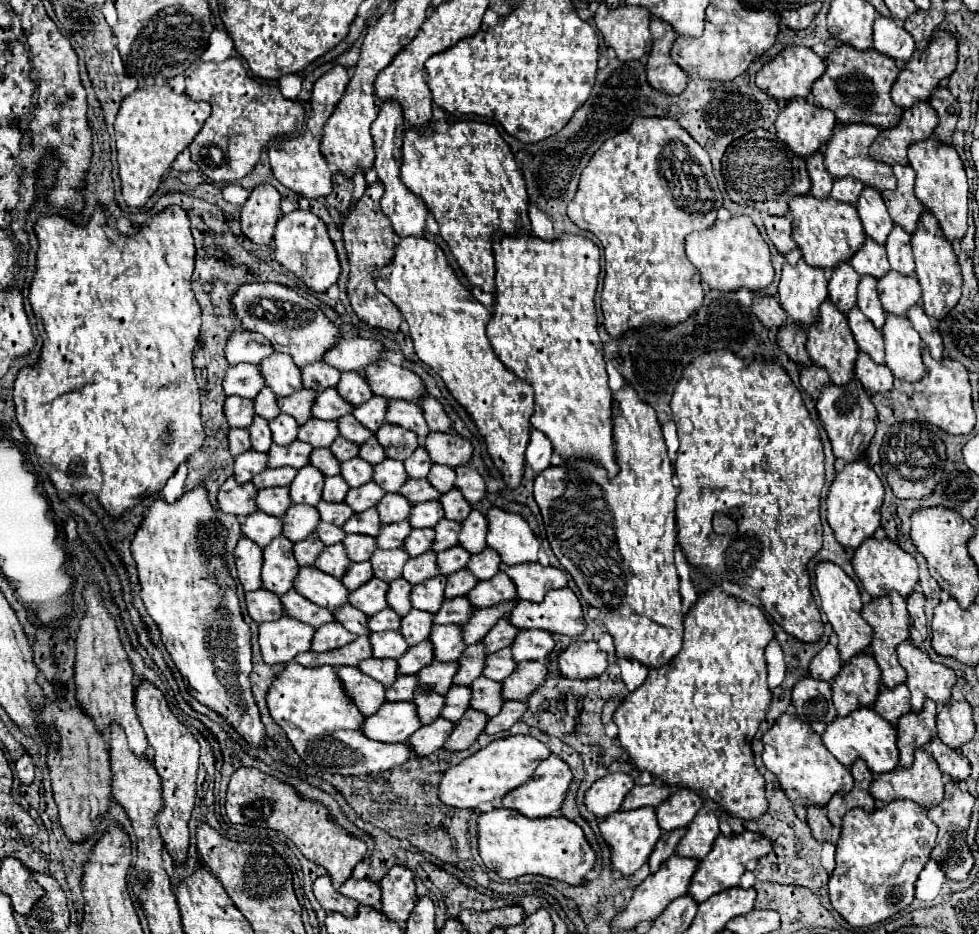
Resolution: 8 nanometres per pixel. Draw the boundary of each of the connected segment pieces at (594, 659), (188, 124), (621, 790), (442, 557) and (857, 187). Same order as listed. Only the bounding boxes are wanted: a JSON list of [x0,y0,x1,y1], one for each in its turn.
[[559,641,607,681],[115,85,211,207],[585,773,635,819],[437,545,471,575],[831,177,863,205]]

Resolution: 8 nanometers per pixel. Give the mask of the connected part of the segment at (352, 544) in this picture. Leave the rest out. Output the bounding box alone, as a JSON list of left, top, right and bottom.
[343,533,377,561]

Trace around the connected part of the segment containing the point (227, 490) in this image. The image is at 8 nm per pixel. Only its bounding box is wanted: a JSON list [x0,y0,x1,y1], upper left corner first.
[217,477,257,517]

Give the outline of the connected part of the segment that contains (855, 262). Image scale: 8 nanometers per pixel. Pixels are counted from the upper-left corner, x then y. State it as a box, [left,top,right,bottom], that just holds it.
[849,237,889,279]

